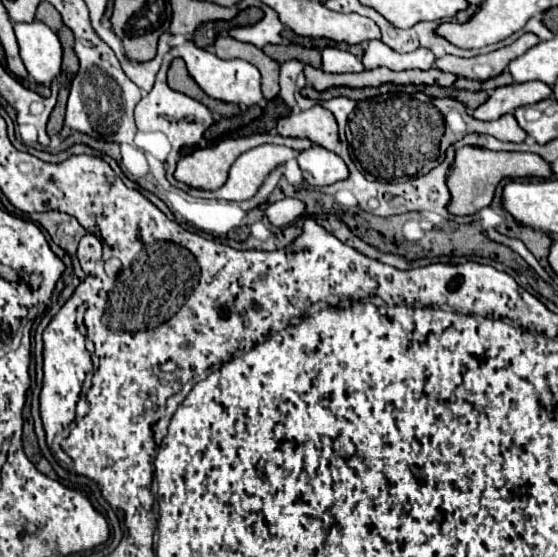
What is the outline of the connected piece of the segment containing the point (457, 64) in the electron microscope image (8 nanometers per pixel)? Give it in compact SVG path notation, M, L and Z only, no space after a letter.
M525 33L517 41L513 41L511 45L505 45L501 49L495 49L495 51L485 53L485 55L471 57L471 59L445 55L445 57L435 61L435 67L441 69L441 71L449 71L449 73L453 73L457 77L485 81L485 79L491 79L491 77L499 75L501 71L505 71L509 61L513 61L519 55L523 55L525 51L529 51L537 43L539 43L537 35Z

